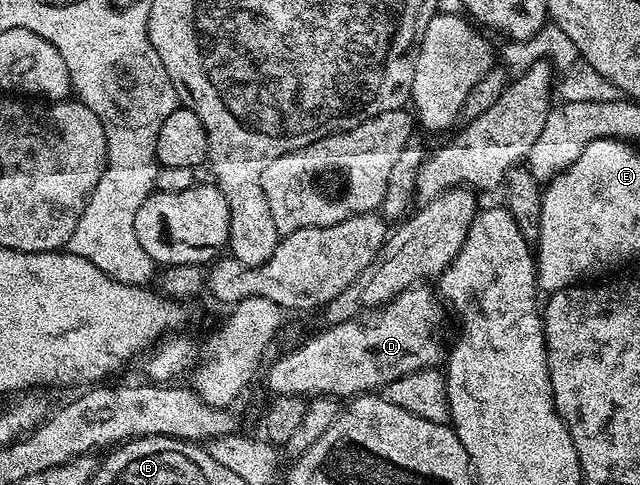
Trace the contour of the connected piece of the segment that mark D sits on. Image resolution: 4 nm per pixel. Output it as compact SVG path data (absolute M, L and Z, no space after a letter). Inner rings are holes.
M430 286L410 287L385 306L368 310L362 317L324 326L324 331L281 356L268 369L270 394L329 395L347 401L356 395L378 392L388 383L414 371L438 368L445 359L445 343L443 347L443 339L439 336L445 307L440 296L427 287Z

